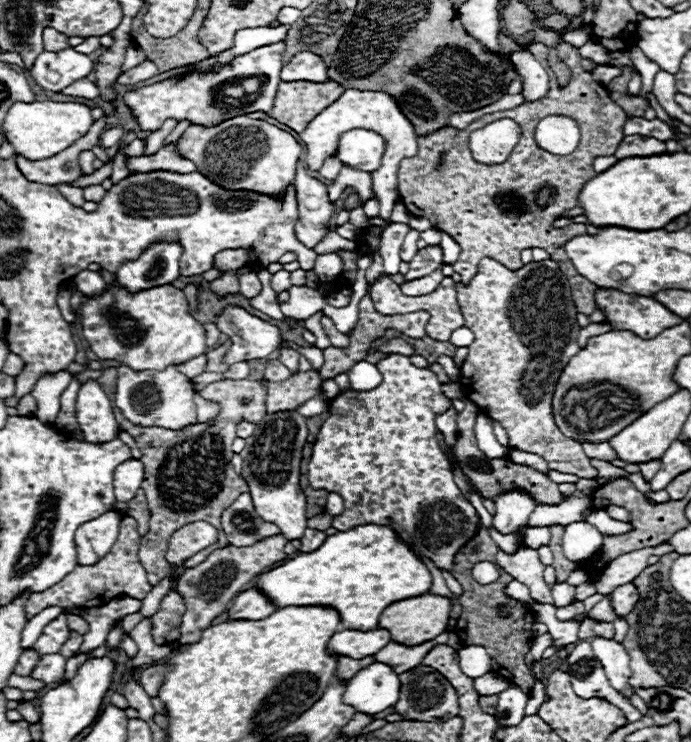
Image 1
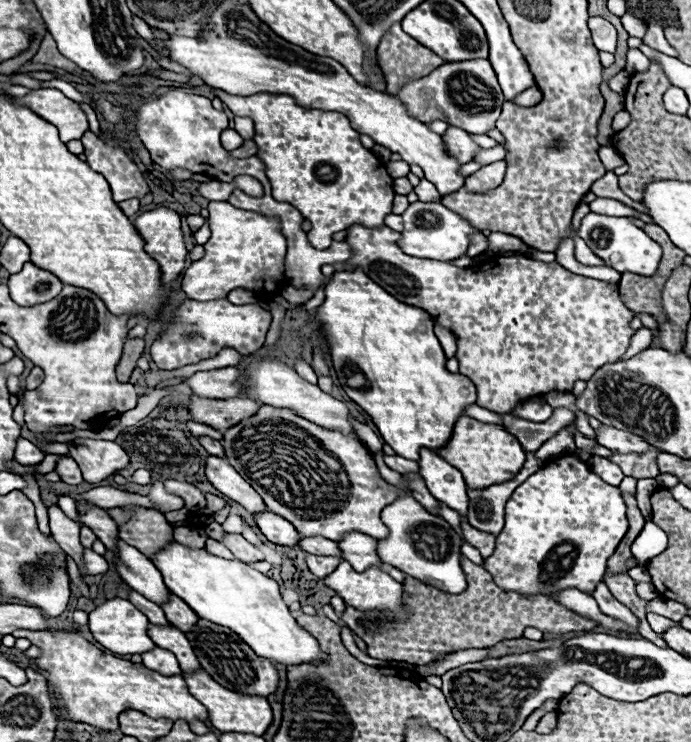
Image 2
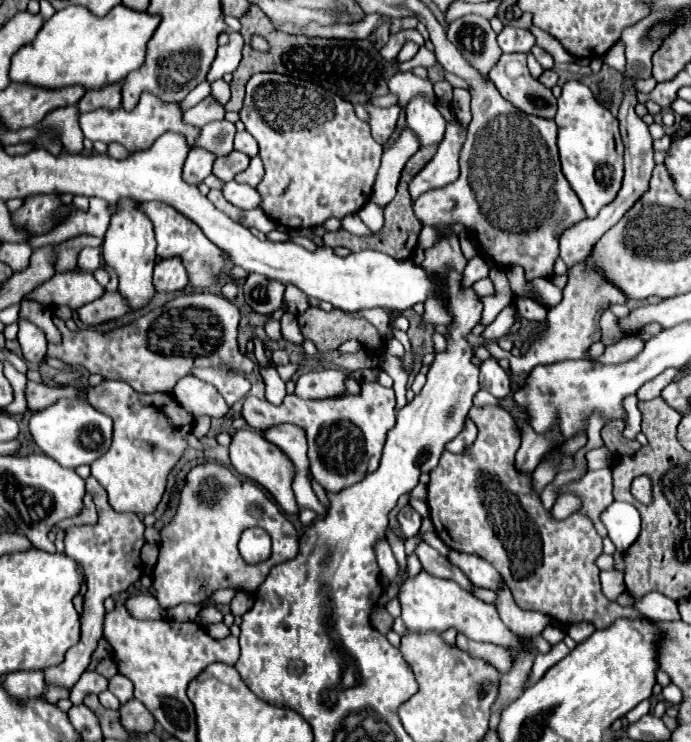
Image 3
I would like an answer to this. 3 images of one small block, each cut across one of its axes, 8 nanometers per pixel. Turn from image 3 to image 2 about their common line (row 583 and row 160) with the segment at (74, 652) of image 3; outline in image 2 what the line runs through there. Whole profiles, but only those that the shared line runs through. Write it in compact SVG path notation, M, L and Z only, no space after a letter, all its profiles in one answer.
M88 130L82 136L82 144L88 166L108 180L116 202L144 198L150 192L150 186L138 164L116 140L100 138Z

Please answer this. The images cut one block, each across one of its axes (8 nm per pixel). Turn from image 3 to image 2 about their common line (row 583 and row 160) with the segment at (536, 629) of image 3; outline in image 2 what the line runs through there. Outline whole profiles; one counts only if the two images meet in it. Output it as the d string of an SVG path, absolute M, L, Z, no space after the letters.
M504 160L488 164L488 166L482 166L478 172L474 172L472 176L466 178L464 188L468 192L478 192L478 194L488 192L490 188L496 188L502 182L504 170L506 170L506 162Z

